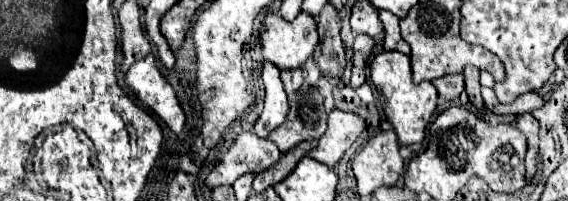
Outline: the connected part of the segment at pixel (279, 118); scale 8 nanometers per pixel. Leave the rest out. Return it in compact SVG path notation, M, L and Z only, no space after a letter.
M263 62L263 84L265 84L267 96L265 96L263 112L255 120L255 126L253 126L257 136L269 136L269 132L273 128L277 128L289 112L287 94L283 90L283 82L279 78L279 68L271 62Z

